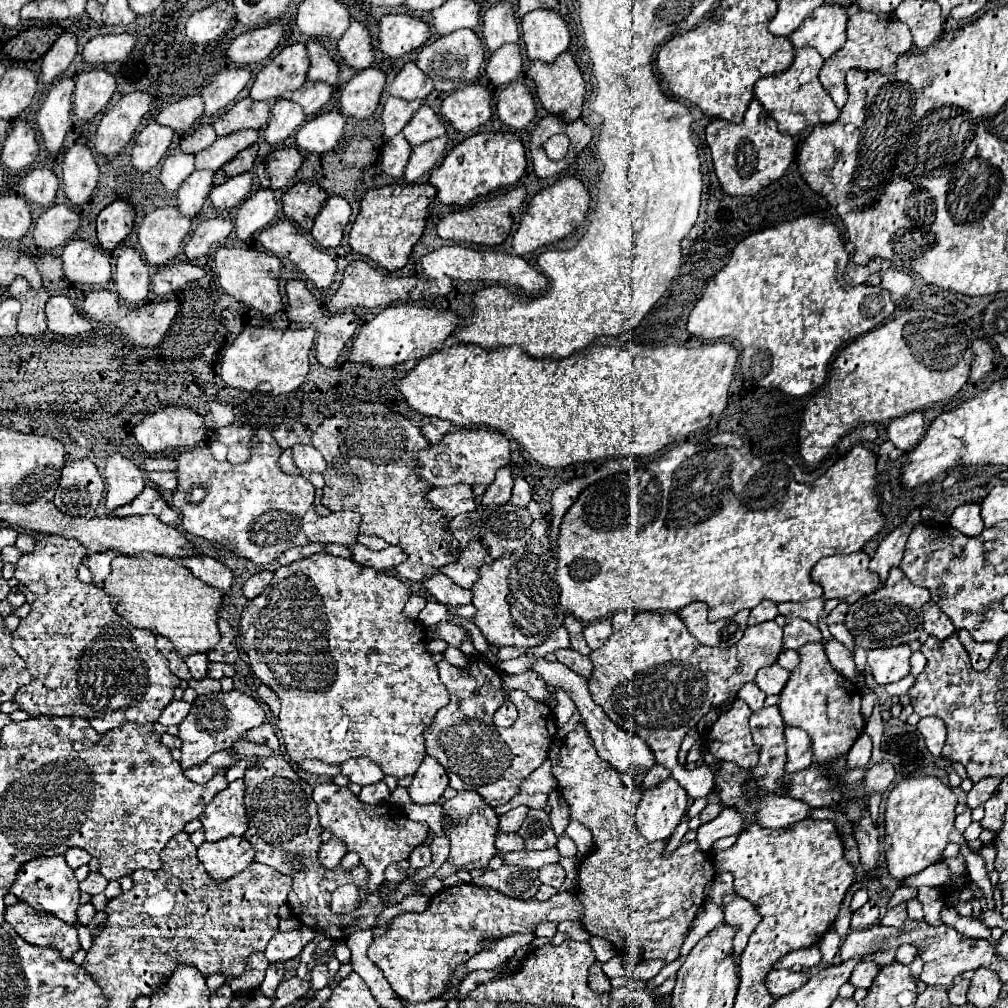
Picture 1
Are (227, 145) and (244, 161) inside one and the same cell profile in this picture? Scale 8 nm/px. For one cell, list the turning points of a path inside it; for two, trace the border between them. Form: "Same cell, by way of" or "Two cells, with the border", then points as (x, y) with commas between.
Two cells, with the border (221, 168), (241, 151), (257, 143)

